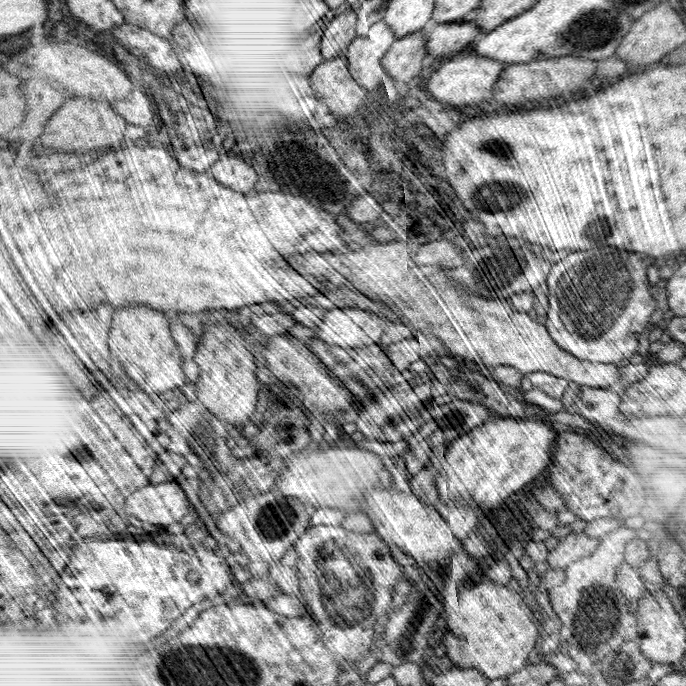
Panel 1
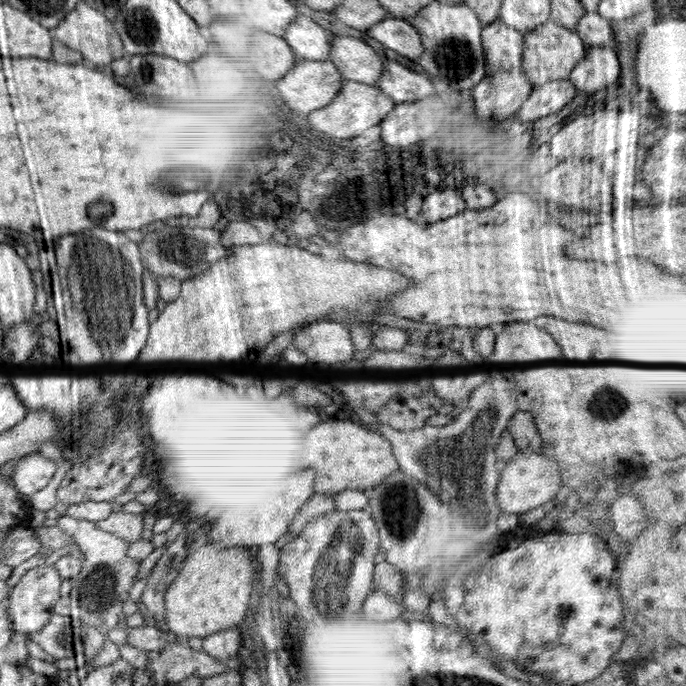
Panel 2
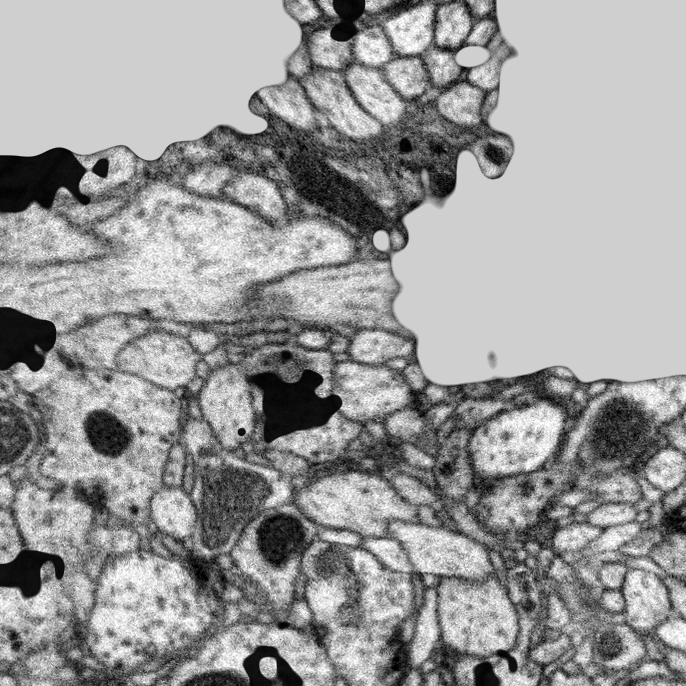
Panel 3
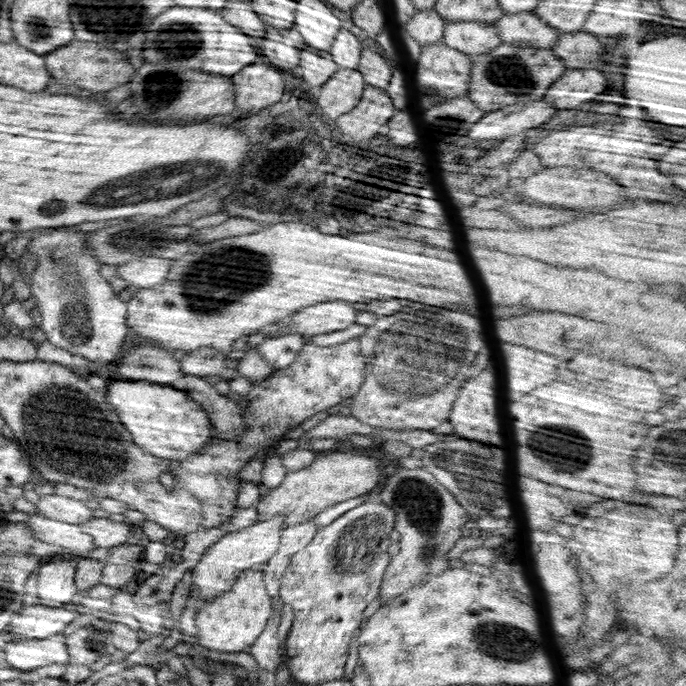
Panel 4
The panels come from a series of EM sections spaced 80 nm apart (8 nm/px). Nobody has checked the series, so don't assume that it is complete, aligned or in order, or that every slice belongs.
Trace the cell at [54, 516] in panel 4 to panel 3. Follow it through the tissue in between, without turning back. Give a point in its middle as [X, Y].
[610, 515]

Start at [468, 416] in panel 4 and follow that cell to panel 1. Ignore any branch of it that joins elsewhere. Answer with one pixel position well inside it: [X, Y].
[229, 387]

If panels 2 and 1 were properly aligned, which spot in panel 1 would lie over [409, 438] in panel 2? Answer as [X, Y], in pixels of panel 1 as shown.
[280, 463]

